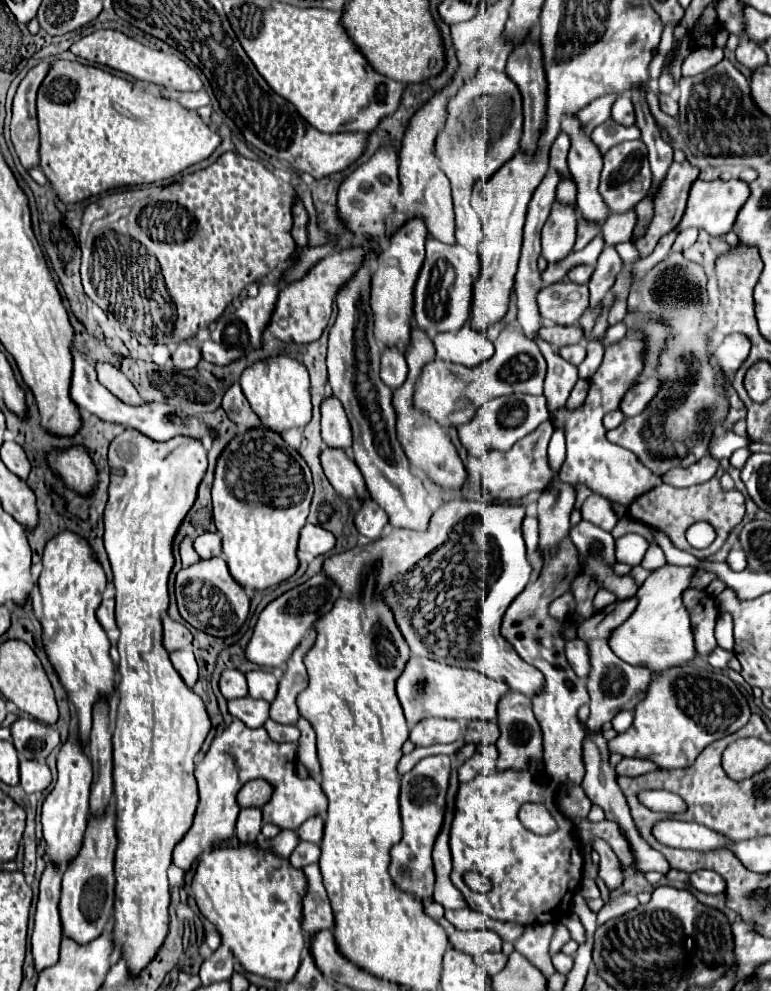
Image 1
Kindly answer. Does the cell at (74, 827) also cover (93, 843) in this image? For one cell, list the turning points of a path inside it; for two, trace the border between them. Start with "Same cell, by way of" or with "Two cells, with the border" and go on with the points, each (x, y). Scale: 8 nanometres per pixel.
Two cells, with the border (62, 871), (66, 869), (68, 863), (71, 863), (79, 855), (80, 849), (82, 848), (82, 843), (84, 840), (84, 835), (87, 829), (88, 821)

